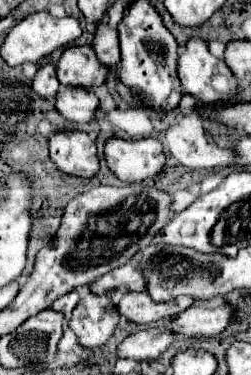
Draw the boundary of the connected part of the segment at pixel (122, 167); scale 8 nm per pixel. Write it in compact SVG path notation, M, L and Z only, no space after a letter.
M109 139L105 145L109 169L125 183L141 183L153 179L165 167L163 145L157 139Z

